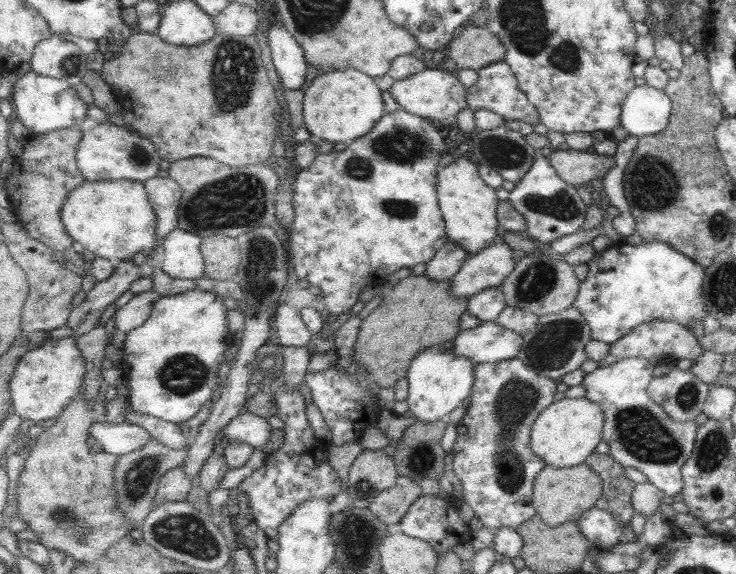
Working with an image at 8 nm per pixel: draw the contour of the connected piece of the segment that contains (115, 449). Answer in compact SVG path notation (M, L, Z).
M95 422L89 430L102 451L115 455L129 454L154 438L147 429L129 422Z

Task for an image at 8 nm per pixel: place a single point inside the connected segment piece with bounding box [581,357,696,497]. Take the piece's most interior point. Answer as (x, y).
(640, 433)

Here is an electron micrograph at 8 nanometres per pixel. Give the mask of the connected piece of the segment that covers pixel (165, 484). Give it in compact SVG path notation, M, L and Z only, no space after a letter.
M183 466L175 467L160 479L160 484L155 498L155 506L163 501L185 501L187 494L198 486L198 480L187 475Z

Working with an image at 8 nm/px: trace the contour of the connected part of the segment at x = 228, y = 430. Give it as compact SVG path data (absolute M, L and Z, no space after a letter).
M248 410L233 418L221 432L222 437L227 436L231 441L239 439L255 448L265 446L271 440L271 434L273 426L269 420Z

